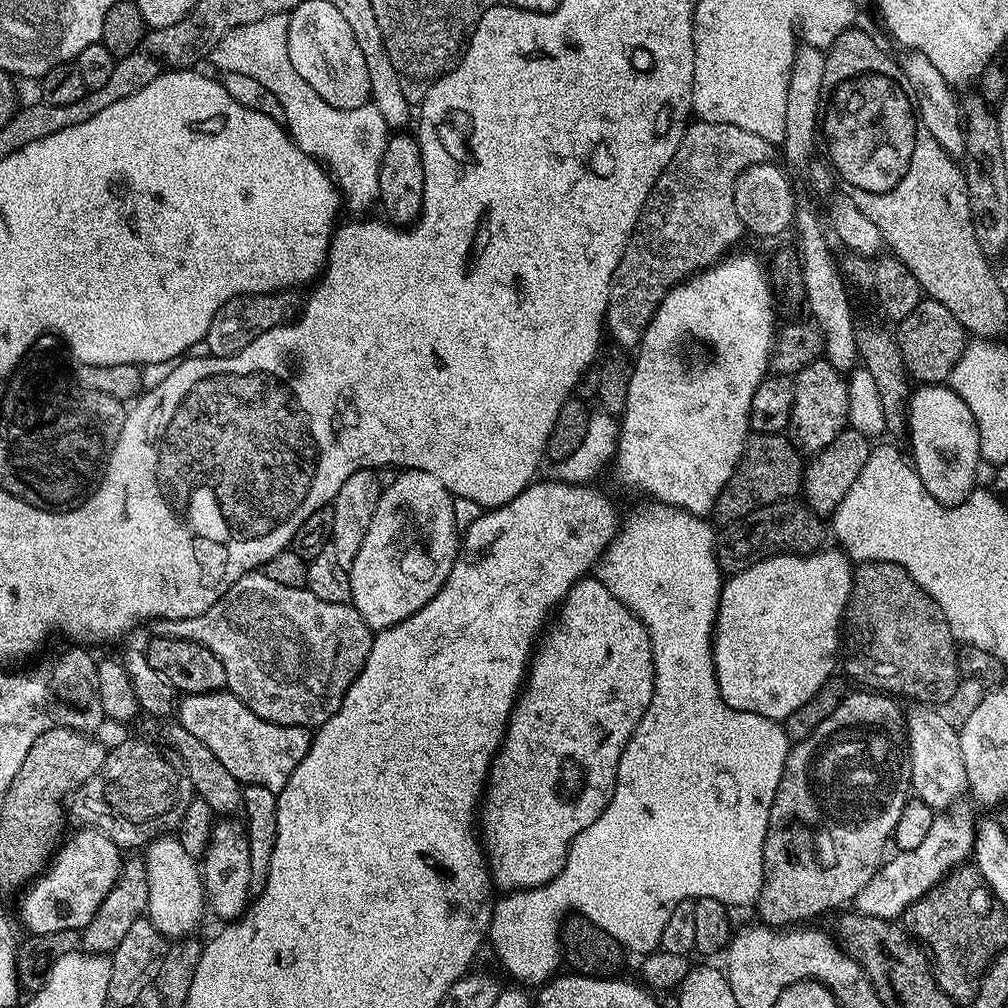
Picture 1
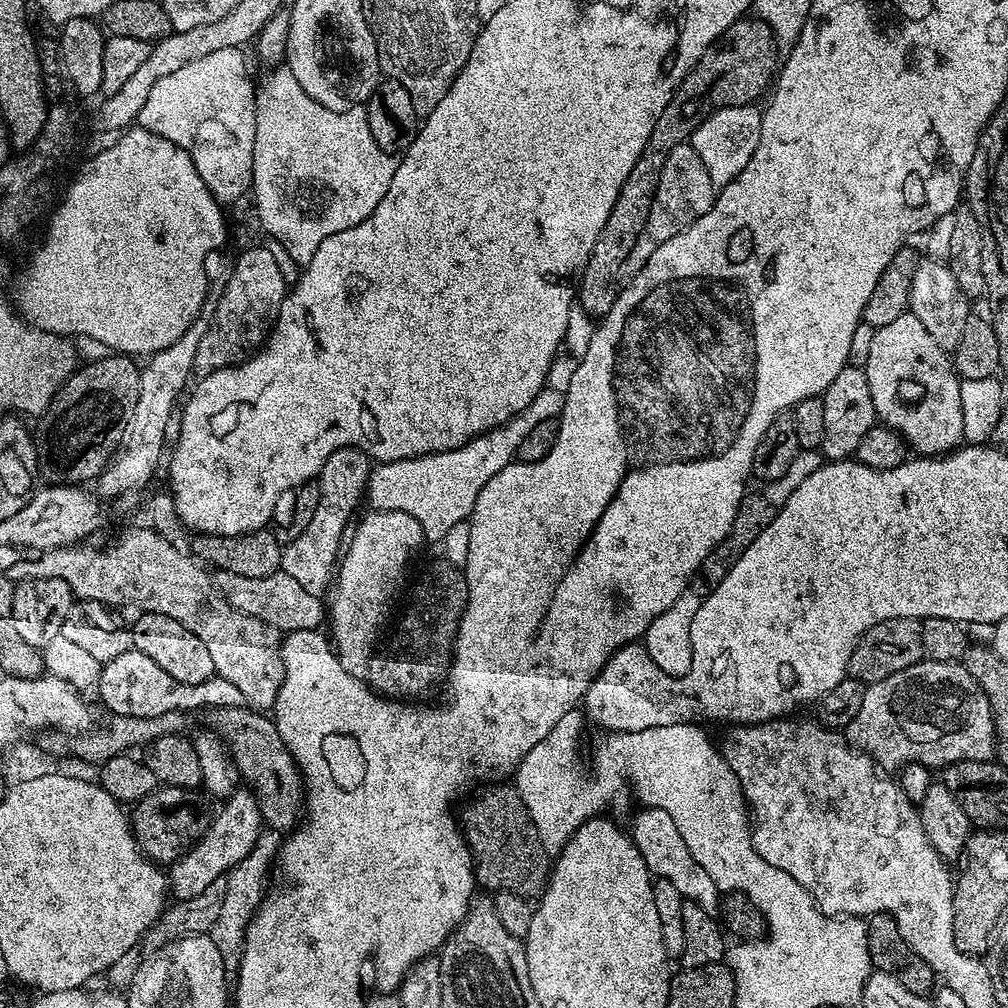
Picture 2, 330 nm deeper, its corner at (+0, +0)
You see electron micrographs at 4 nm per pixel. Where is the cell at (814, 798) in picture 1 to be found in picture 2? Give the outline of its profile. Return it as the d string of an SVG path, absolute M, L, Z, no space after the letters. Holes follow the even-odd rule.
M925 658L914 666L906 666L906 670L898 670L898 674L887 676L878 682L867 685L862 694L862 706L847 726L846 739L852 747L859 748L860 751L866 753L881 769L893 768L893 770L899 770L907 764L921 764L933 770L943 770L949 764L959 760L992 760L996 754L996 731L994 730L994 718L990 710L990 702L986 698L982 686L978 682L974 682L971 674L964 669L963 663L951 660L929 660Z

